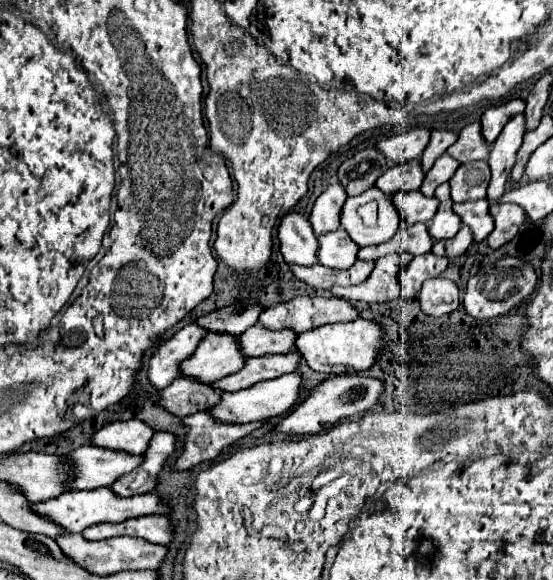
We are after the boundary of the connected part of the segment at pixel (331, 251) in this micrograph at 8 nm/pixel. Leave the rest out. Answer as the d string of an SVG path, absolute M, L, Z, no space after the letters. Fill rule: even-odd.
M344 229L320 235L318 243L320 243L318 247L320 265L332 267L332 269L348 269L354 265L358 247L352 245L352 241L348 241L348 235L344 233Z

